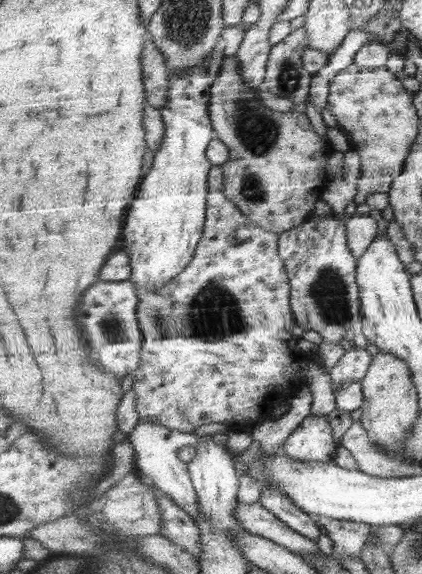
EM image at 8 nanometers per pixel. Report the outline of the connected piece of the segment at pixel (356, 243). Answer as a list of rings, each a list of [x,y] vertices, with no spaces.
[[[357,214],[346,218],[346,224],[349,247],[351,247],[353,255],[359,260],[377,237],[377,231],[379,231],[377,221],[369,214]]]

